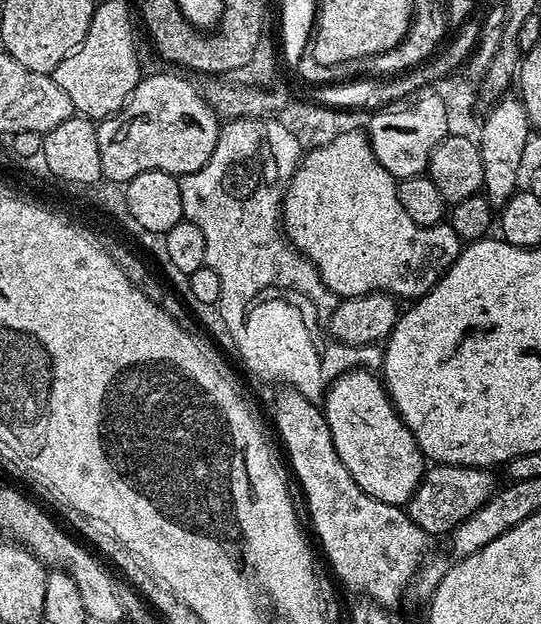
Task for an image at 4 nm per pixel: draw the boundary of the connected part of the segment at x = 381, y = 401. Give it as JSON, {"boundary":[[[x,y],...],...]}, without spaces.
{"boundary":[[[351,370],[338,376],[323,399],[324,419],[330,428],[338,460],[354,476],[354,484],[374,500],[407,507],[426,469],[426,459],[410,428],[400,419],[388,389],[371,370]]]}

